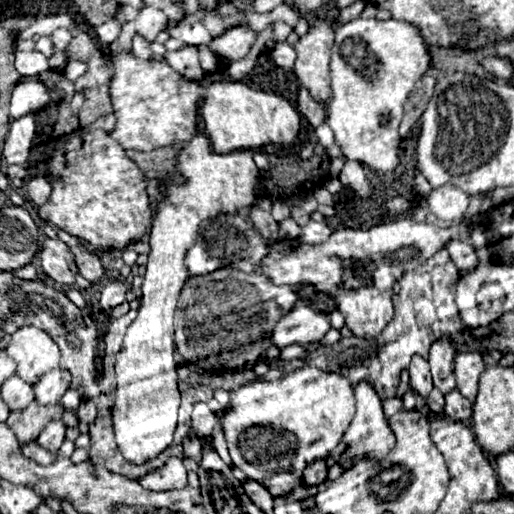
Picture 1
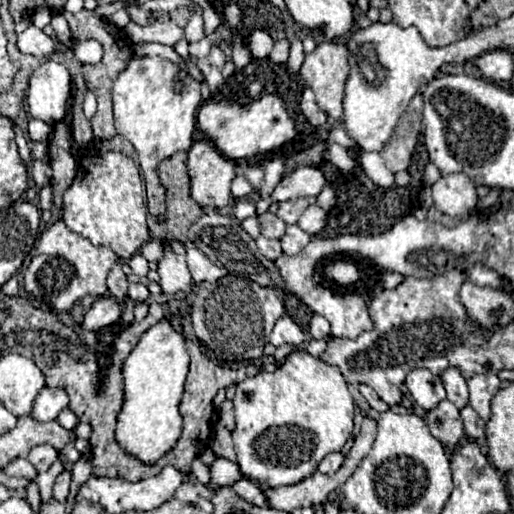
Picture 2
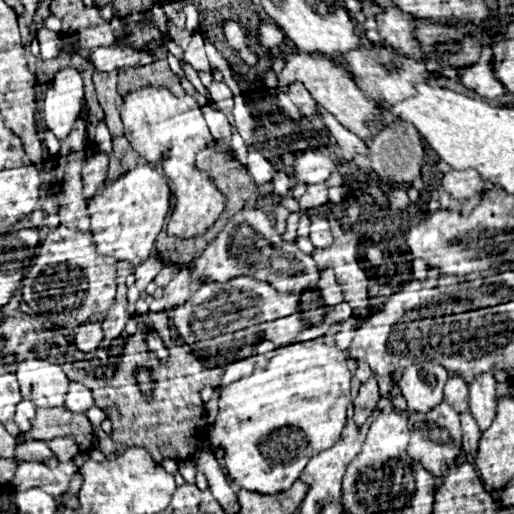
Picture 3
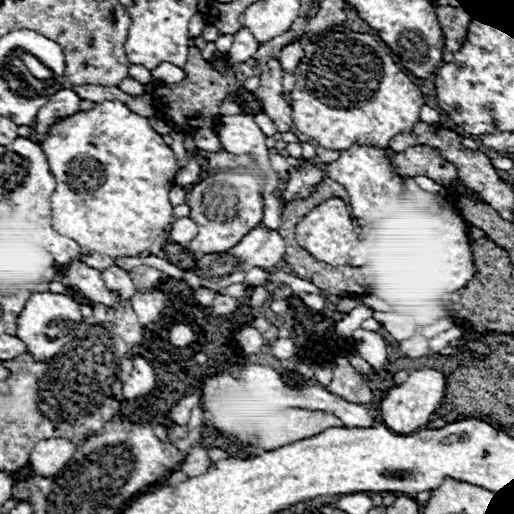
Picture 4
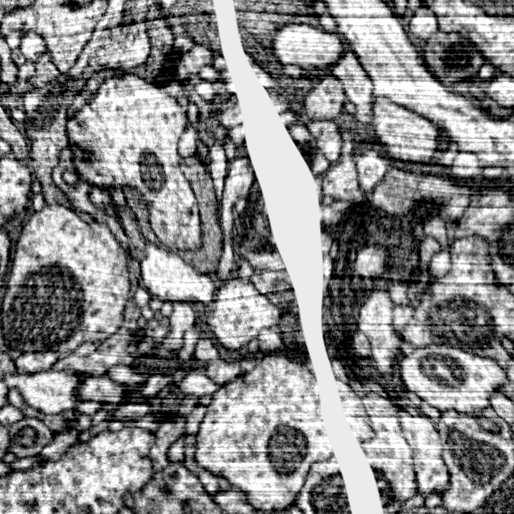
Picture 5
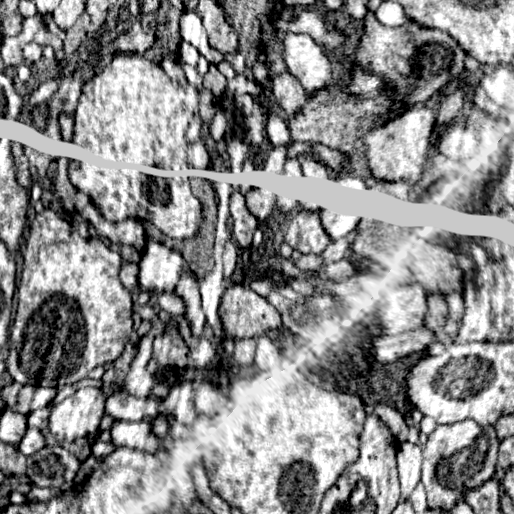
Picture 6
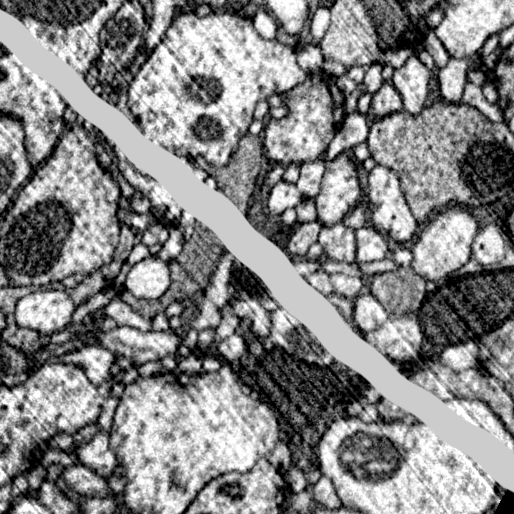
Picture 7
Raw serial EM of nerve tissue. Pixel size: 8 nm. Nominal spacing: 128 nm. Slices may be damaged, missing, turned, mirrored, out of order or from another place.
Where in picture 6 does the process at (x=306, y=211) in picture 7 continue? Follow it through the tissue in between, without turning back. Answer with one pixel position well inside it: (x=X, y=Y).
(x=304, y=234)

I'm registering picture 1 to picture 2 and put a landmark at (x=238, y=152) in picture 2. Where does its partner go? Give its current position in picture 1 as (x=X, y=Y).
(x=253, y=147)

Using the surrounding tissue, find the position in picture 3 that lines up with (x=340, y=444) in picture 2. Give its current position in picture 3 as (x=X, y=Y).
(x=323, y=445)

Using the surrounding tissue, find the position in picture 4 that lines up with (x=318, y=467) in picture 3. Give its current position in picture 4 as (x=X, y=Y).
(x=47, y=186)

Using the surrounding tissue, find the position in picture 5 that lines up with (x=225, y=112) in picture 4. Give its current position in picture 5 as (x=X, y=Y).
(x=152, y=375)

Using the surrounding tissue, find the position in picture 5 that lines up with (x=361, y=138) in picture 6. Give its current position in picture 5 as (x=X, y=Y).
(x=388, y=131)

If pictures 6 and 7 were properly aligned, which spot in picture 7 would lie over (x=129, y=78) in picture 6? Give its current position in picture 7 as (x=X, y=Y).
(x=233, y=39)

